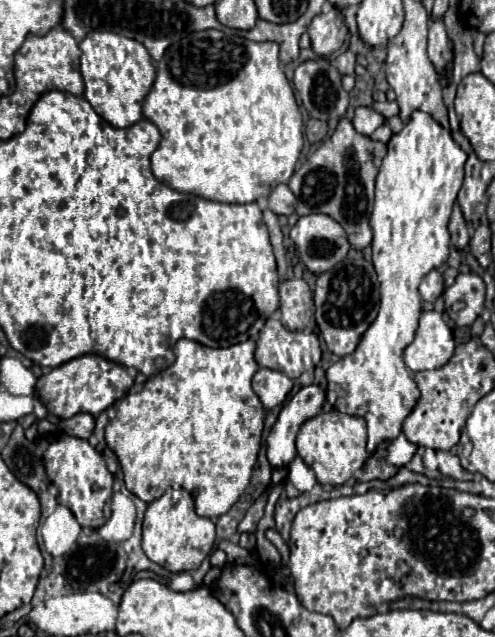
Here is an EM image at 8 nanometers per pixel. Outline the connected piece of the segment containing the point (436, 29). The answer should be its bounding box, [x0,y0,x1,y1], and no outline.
[428,18,450,70]

